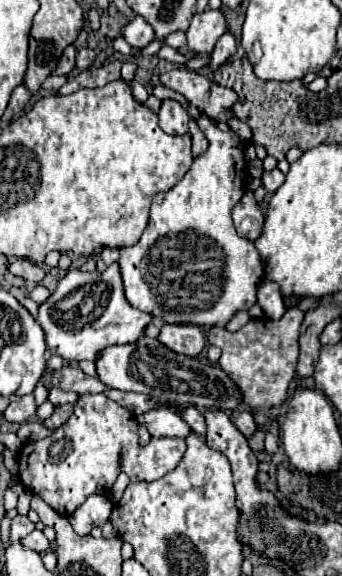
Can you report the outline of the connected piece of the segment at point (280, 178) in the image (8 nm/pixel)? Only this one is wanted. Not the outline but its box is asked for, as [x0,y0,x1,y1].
[262,168,284,192]

